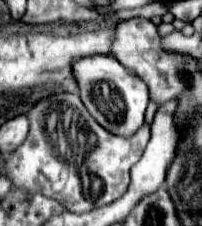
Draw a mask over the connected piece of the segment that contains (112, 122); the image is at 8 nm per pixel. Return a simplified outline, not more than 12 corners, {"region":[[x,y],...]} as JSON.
{"region":[[112,56],[78,58],[80,100],[102,128],[132,136],[150,98]]}

